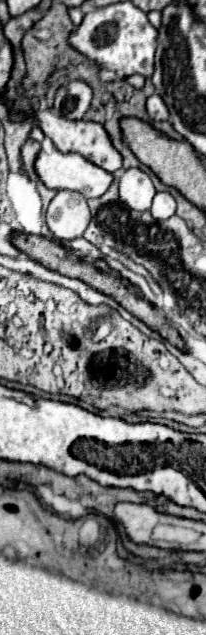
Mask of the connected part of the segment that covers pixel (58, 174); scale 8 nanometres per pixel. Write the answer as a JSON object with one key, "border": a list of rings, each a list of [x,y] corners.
{"border":[[[39,150],[35,158],[35,172],[39,182],[51,190],[75,190],[85,198],[99,198],[109,188],[113,174],[103,172],[103,168],[95,168],[89,160],[75,152],[59,152],[59,150]]]}

